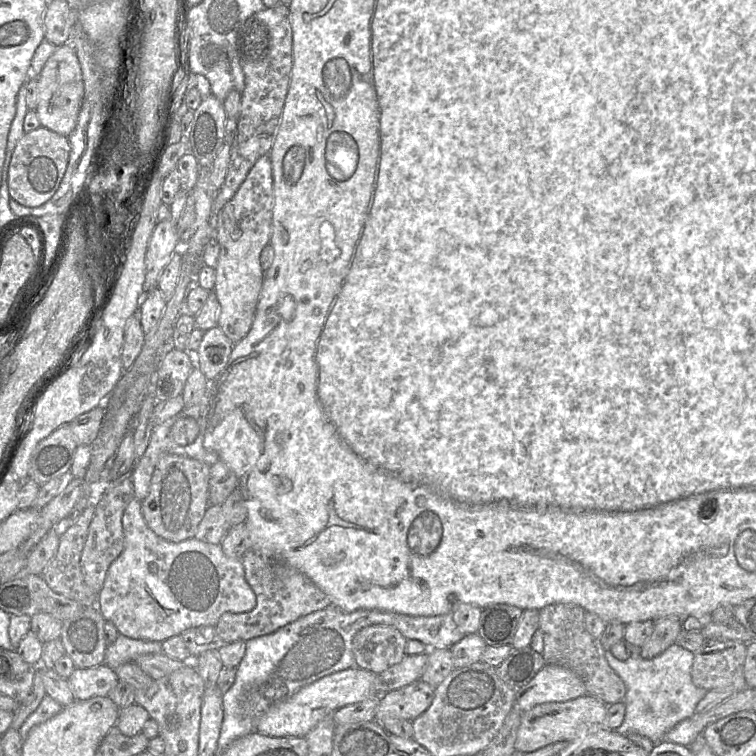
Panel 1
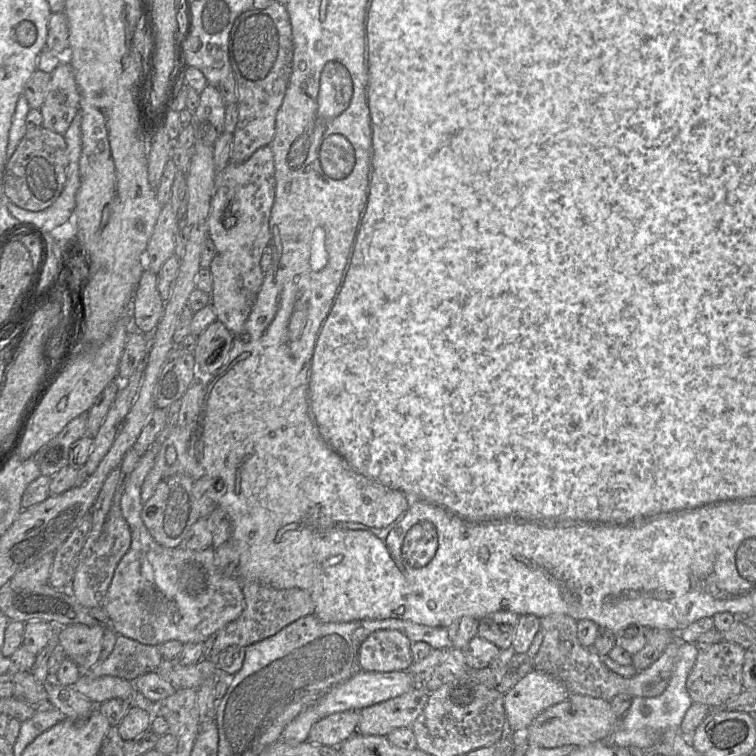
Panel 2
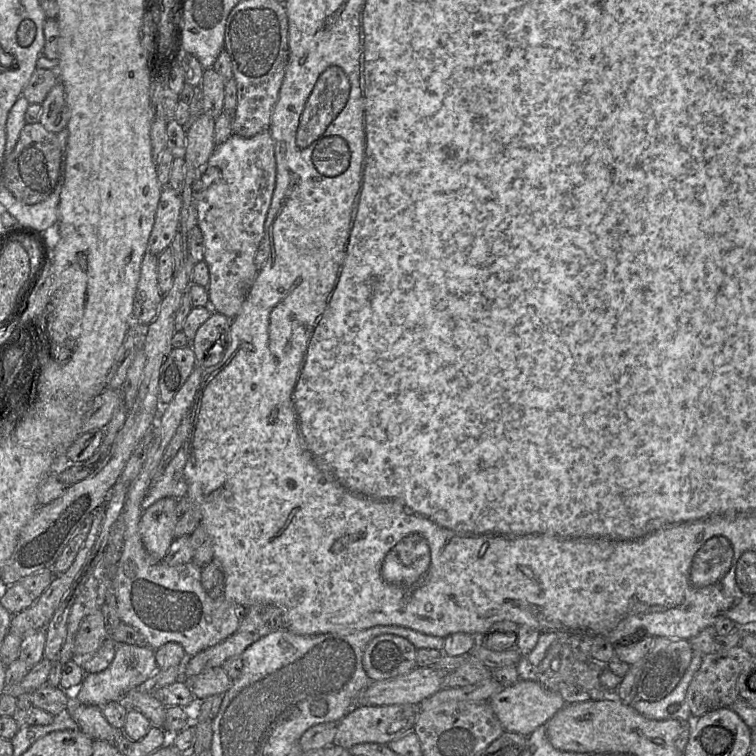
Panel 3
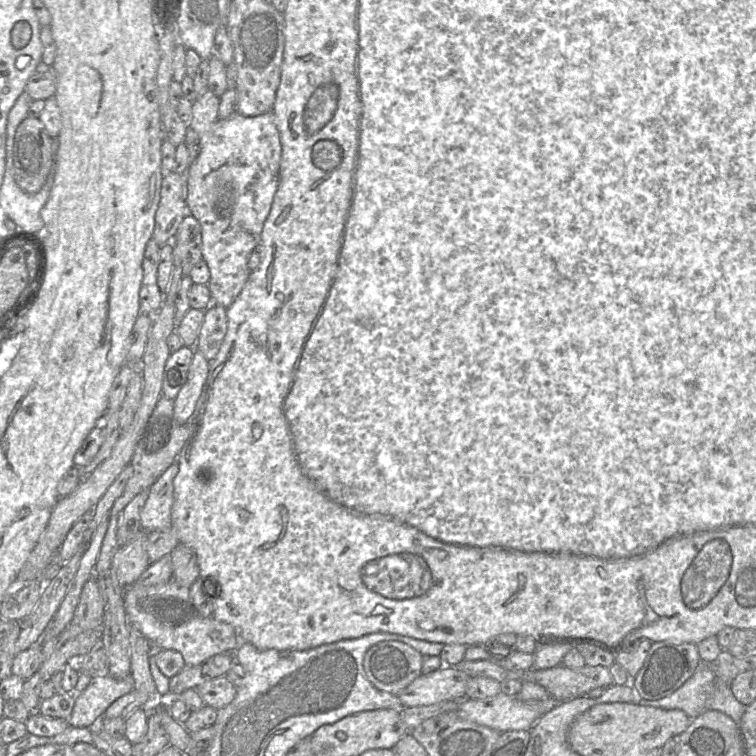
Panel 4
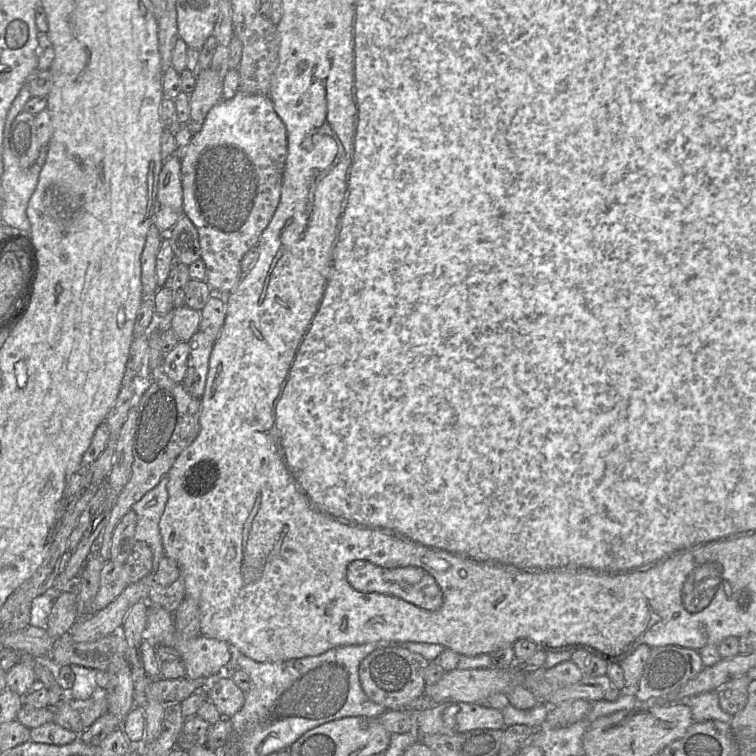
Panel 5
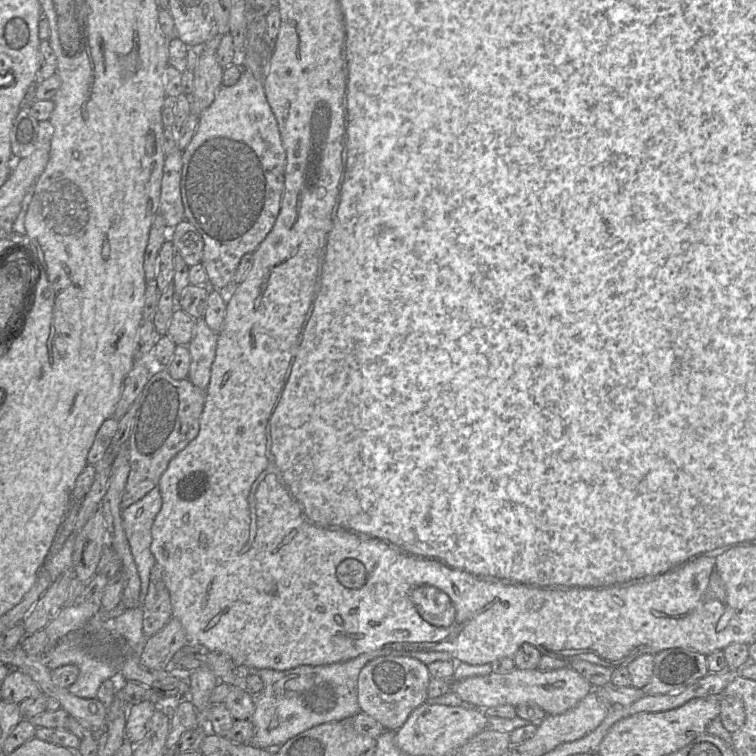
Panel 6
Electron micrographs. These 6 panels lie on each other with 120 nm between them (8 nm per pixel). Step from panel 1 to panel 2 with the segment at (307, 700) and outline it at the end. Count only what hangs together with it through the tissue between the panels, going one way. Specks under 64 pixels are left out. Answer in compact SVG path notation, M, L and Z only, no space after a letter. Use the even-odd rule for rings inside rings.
M361 670L346 682L331 688L320 700L301 712L285 727L282 739L290 744L303 743L308 739L311 727L319 720L340 711L361 710L365 707L400 696L415 686L413 677L406 670L393 672Z

